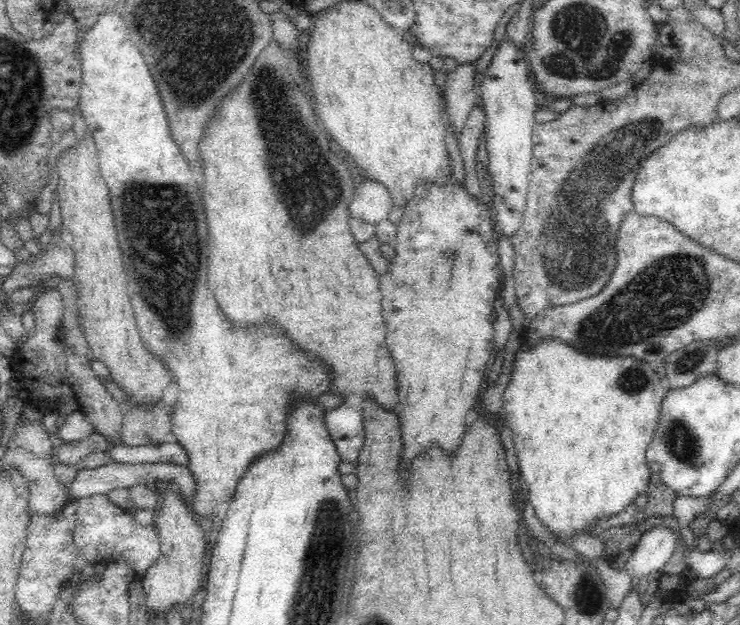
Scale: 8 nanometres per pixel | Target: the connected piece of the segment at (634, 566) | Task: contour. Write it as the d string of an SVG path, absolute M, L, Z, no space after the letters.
M667 527L645 531L625 564L626 572L638 580L653 572L661 572L676 548L676 537Z

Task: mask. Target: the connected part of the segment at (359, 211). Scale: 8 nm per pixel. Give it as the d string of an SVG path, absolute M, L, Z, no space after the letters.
M366 179L354 189L348 204L348 215L351 219L360 219L376 226L382 220L387 220L392 207L388 189L376 181Z

